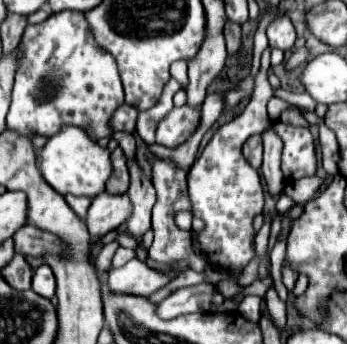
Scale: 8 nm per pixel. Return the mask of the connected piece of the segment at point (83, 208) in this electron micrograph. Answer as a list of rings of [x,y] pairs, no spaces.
[[[64,195],[64,199],[66,199],[66,203],[74,209],[74,213],[78,213],[78,217],[80,219],[84,219],[86,217],[86,211],[88,211],[88,207],[90,207],[90,197],[86,197],[86,195]]]

